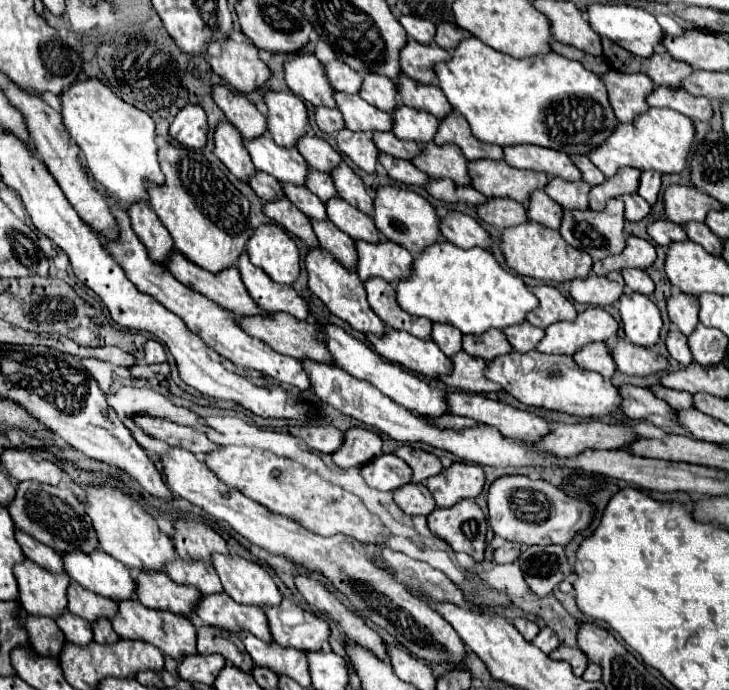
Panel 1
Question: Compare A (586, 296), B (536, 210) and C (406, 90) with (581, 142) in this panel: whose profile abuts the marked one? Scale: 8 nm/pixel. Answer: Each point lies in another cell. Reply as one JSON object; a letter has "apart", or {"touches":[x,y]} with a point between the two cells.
{"A":"apart","B":"apart","C":{"touches":[445,96]}}

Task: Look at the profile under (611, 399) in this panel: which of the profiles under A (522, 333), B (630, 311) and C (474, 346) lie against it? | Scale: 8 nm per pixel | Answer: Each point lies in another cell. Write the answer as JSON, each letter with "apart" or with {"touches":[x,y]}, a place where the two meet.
{"A":{"touches":[524,352]},"B":"apart","C":{"touches":[499,356]}}

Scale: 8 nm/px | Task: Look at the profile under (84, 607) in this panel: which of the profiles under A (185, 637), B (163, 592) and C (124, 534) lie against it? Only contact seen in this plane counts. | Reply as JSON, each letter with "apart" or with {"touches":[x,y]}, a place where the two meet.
{"A":{"touches":[116,613]},"B":"apart","C":"apart"}

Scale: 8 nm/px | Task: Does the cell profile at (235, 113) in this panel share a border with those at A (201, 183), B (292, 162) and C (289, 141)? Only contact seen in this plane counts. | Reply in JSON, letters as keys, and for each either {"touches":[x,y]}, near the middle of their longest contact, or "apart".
{"A":"apart","B":{"touches":[255,138]},"C":{"touches":[267,125]}}

